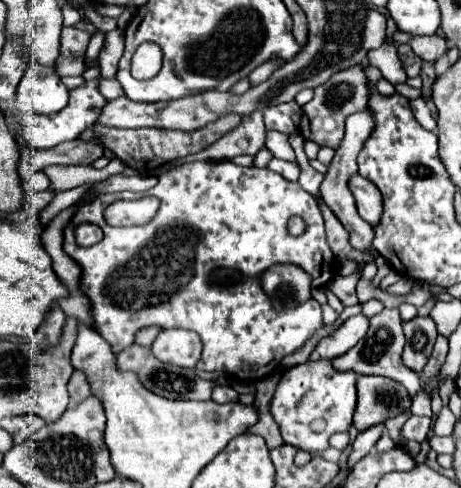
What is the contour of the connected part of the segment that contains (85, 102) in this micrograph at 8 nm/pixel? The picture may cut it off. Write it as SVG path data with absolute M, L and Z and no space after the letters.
M93 80L93 82L85 82L85 86L81 86L81 88L77 88L77 90L71 90L71 92L69 92L69 104L67 104L63 110L59 110L59 114L33 116L33 118L29 118L27 128L25 128L25 140L27 140L35 150L53 148L53 146L61 144L61 140L75 140L85 128L93 126L95 118L99 116L99 110L103 108L105 98L99 94L97 84L99 84L99 80Z

